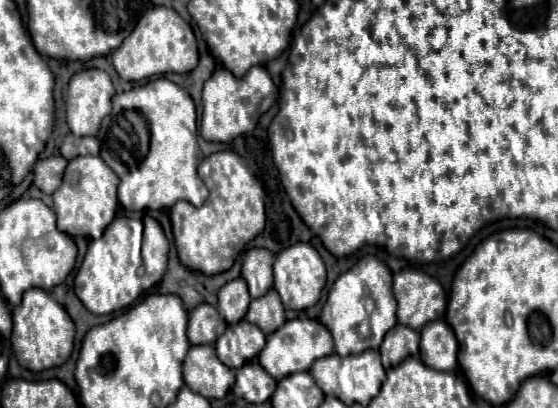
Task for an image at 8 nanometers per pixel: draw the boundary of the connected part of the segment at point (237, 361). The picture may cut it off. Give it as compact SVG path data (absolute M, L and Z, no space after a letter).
M242 320L238 324L228 326L215 342L215 351L225 365L239 369L256 358L264 344L266 344L264 332L258 326Z

